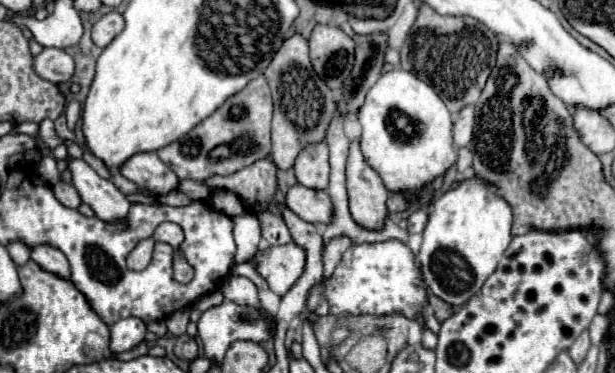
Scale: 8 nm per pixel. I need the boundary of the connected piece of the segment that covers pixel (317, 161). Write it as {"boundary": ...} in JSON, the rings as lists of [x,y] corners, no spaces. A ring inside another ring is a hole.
{"boundary":[[[311,144],[295,160],[297,182],[311,190],[325,190],[329,186],[329,150],[327,144]]]}

